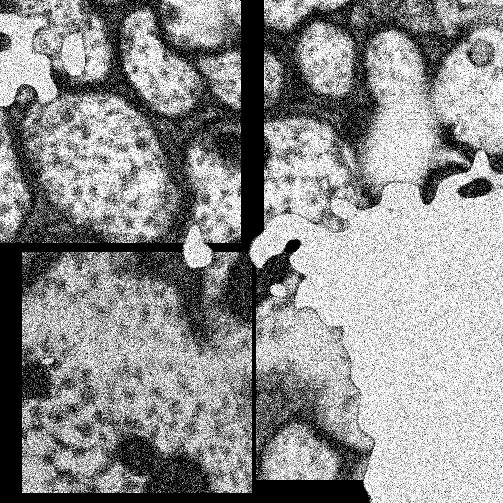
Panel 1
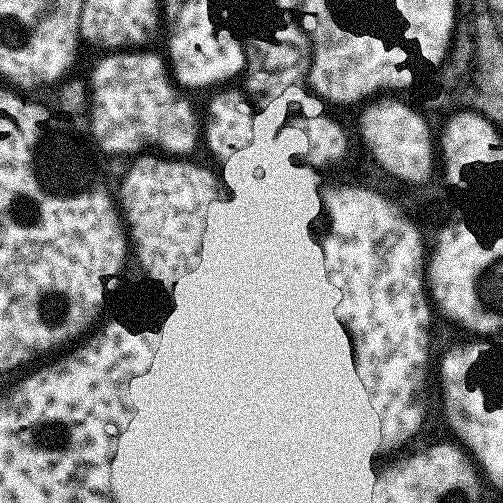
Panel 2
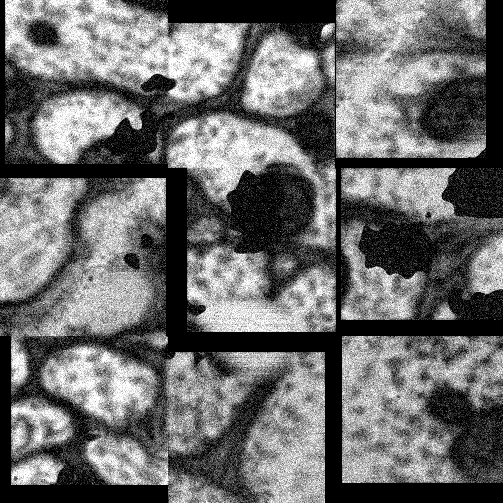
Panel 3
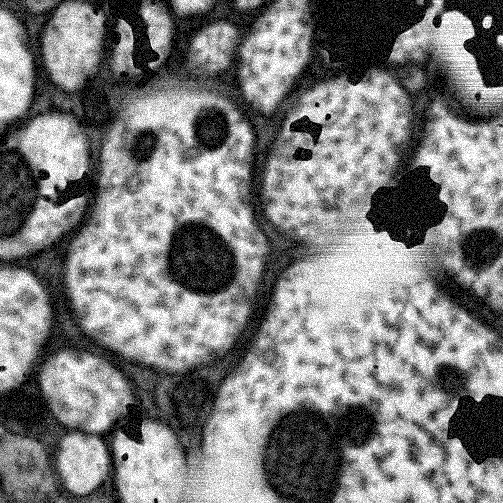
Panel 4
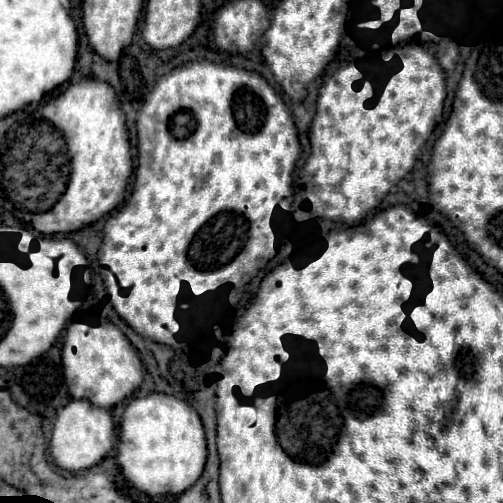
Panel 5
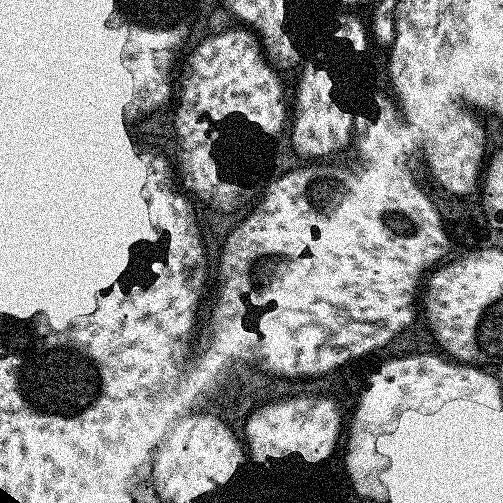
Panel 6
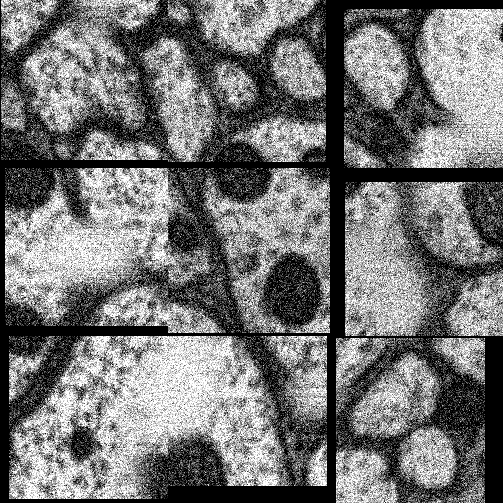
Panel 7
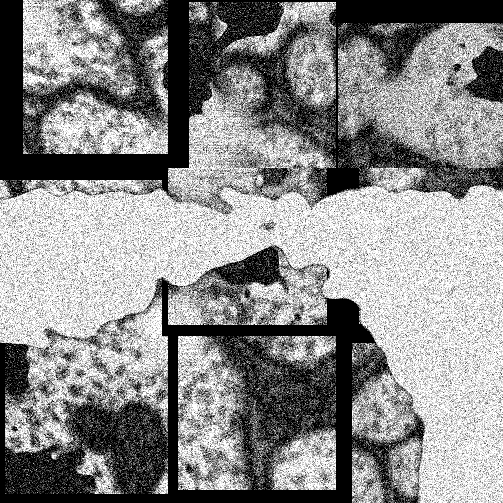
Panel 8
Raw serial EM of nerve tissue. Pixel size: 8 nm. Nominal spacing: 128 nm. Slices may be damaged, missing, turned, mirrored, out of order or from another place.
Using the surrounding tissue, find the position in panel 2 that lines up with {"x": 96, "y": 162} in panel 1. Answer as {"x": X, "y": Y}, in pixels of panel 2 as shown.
{"x": 183, "y": 232}

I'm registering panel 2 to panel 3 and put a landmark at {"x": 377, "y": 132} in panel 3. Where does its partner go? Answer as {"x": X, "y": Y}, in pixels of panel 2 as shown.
{"x": 342, "y": 279}

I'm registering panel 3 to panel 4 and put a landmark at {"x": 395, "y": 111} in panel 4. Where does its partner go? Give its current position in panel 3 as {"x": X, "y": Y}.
{"x": 315, "y": 280}

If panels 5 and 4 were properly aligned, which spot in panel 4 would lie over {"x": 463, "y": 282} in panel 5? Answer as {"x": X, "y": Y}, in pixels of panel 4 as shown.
{"x": 440, "y": 306}

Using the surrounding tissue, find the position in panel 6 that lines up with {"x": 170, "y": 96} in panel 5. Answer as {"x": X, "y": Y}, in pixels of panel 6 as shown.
{"x": 422, "y": 214}

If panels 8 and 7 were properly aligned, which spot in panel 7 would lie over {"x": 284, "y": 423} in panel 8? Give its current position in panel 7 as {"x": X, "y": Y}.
{"x": 311, "y": 432}

